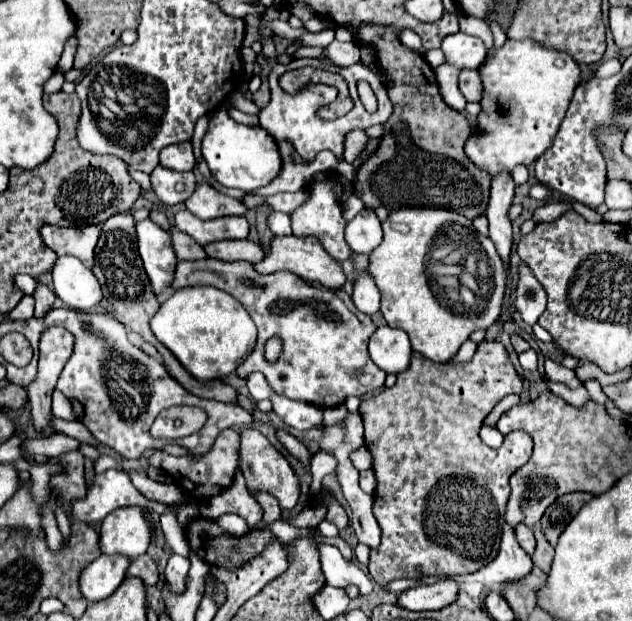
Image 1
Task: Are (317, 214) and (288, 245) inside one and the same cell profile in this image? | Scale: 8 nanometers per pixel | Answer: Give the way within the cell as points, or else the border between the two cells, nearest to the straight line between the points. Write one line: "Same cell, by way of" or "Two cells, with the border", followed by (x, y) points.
Two cells, with the border (292, 235), (297, 237), (315, 236), (317, 239), (320, 239), (325, 251), (341, 263)

